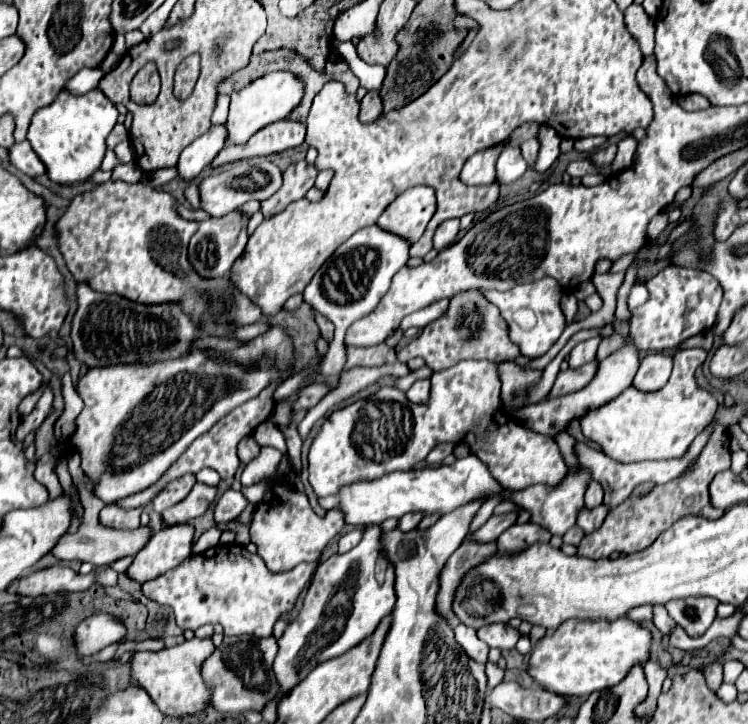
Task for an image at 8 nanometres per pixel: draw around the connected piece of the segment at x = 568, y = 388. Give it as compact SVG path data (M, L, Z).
M592 359L590 363L584 363L578 369L560 371L548 397L560 397L560 395L566 395L566 393L572 393L572 391L580 391L582 387L586 387L594 379L596 367L598 367L598 361Z

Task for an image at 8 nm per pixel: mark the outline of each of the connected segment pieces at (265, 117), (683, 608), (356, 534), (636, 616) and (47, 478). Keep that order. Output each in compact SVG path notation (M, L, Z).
M274 71L268 73L256 81L252 81L248 87L232 93L232 103L230 103L230 115L226 121L228 129L228 141L232 145L242 145L246 143L256 131L266 127L268 123L286 119L288 113L300 103L304 93L304 85L298 77L294 77L288 71Z
M688 597L670 601L666 609L670 617L680 623L690 637L698 637L704 635L716 619L716 605L718 601L712 597Z
M360 527L344 533L344 535L340 537L340 541L338 541L338 553L350 551L352 547L356 547L356 543L360 543L360 539L362 539L362 529L360 529Z
M642 605L642 607L636 607L636 609L632 609L630 613L628 613L628 617L632 619L632 621L652 621L652 607L650 605Z
M46 453L46 455L42 455L42 457L38 459L34 477L36 477L42 485L46 485L46 489L50 491L50 499L56 499L56 497L60 497L60 495L64 493L62 485L58 483L58 475L56 475L56 459L54 459L50 453Z

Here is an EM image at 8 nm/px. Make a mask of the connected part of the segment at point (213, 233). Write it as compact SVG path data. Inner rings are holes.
M232 211L224 215L222 219L208 219L200 223L200 229L194 233L194 237L190 239L190 247L188 247L188 259L194 271L204 279L226 277L232 263L242 255L246 247L246 241L248 241L246 225L248 225L248 217L238 211Z

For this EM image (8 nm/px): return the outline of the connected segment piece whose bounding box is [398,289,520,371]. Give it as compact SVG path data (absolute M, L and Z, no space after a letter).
M480 289L456 293L450 299L446 313L426 325L416 339L398 351L398 361L408 363L412 357L422 357L432 371L448 369L462 359L488 359L492 363L514 361L520 355L520 349L510 339L504 339L500 327L490 327L490 307L496 305L488 303Z

